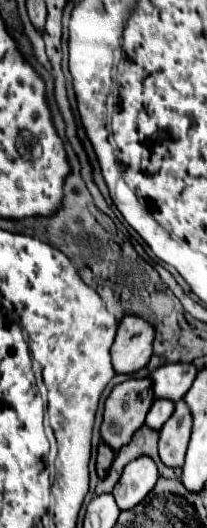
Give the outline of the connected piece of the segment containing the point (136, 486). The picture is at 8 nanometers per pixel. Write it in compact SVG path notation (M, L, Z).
M140 456L136 460L132 460L124 472L122 478L118 480L118 484L112 490L112 496L118 504L120 510L130 510L136 504L140 504L146 494L154 488L158 480L158 470L152 458L148 456Z

